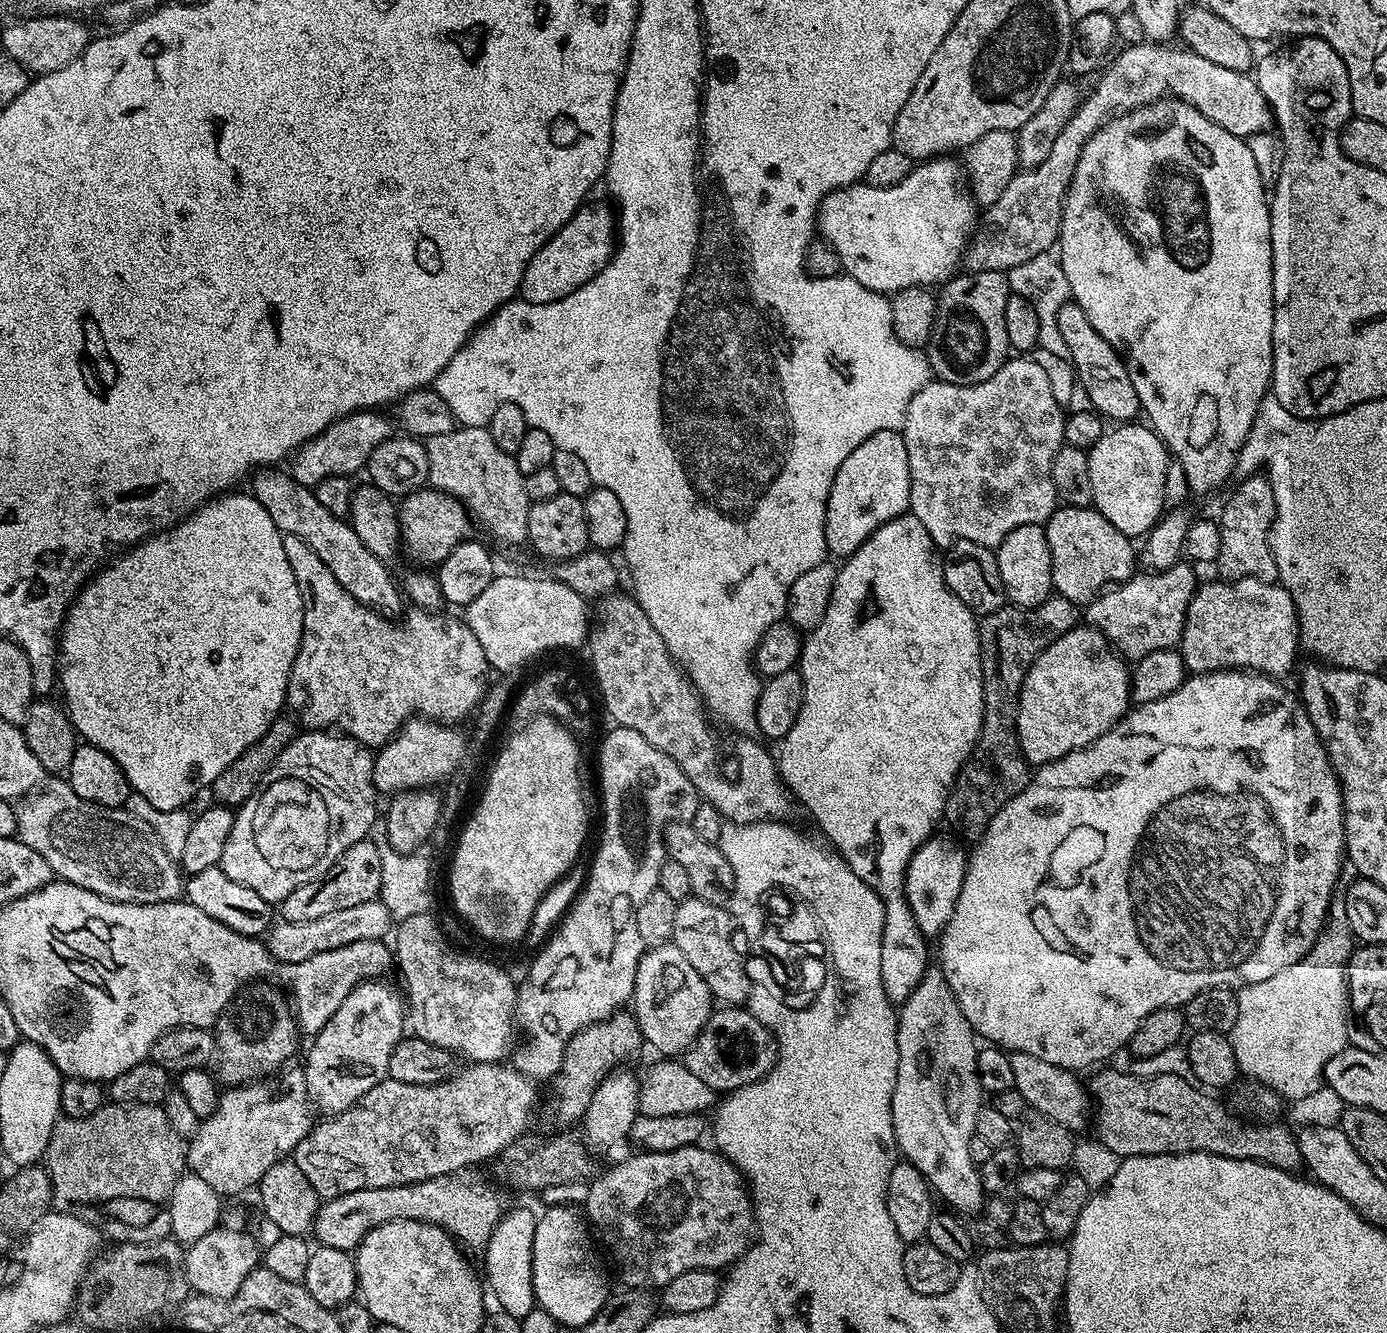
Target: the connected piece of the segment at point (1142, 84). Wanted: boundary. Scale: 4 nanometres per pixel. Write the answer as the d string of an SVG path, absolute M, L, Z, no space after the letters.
M1164 42L1129 44L1111 57L1112 65L1099 73L1096 89L1081 99L1070 122L1066 122L1062 134L1054 141L1050 154L1046 154L1038 166L1017 171L1010 178L1010 186L1002 190L998 202L983 209L982 219L964 249L962 264L967 271L1007 274L1012 267L1053 251L1060 238L1064 199L1074 178L1082 146L1086 146L1089 138L1117 114L1135 113L1141 106L1155 104L1169 96L1194 106L1206 114L1210 122L1222 126L1222 130L1230 130L1235 136L1247 138L1273 127L1272 107L1249 73L1226 70L1226 66L1218 66L1183 46L1168 47L1172 46Z

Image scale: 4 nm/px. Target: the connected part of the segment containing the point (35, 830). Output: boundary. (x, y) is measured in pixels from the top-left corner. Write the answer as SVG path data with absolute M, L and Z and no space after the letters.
M67 786L43 792L25 799L16 808L16 836L26 846L30 846L30 850L42 854L59 879L74 886L82 886L107 900L127 904L157 904L179 900L184 896L185 877L182 869L166 852L149 822L124 808L103 808L97 804L88 804Z

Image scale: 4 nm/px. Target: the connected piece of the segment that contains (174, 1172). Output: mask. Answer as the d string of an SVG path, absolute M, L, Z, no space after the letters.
M105 1103L90 1118L70 1118L64 1116L57 1120L52 1127L50 1142L48 1143L48 1155L46 1157L46 1169L48 1181L52 1184L52 1208L57 1212L65 1212L74 1218L78 1218L87 1224L93 1224L99 1228L105 1237L112 1242L127 1242L129 1244L150 1244L157 1240L163 1240L172 1231L170 1226L170 1198L174 1194L174 1186L178 1178L186 1172L186 1140L185 1137L174 1134L174 1126L166 1118L163 1107L159 1104L118 1104Z

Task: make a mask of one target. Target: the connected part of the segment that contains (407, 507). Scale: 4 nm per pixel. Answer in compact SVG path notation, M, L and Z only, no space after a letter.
M431 486L420 488L399 501L400 538L403 551L420 566L439 566L458 545L473 535L474 521L467 508Z

